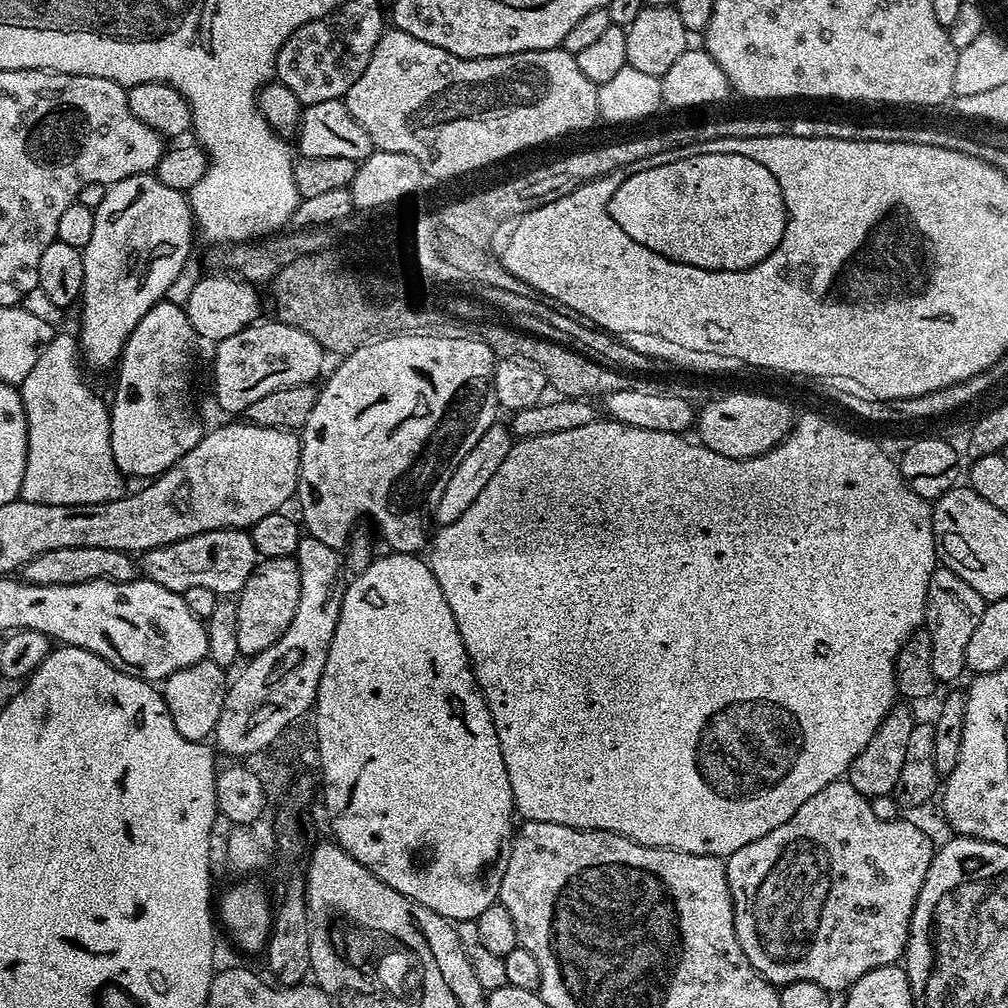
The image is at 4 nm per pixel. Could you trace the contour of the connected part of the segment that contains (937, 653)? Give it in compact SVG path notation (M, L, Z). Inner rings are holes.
M937 567L930 578L928 605L924 611L924 624L930 634L930 662L934 666L937 681L956 680L965 675L966 645L970 643L970 634L974 634L974 626L978 626L978 618L982 618L986 601L958 578L950 569Z

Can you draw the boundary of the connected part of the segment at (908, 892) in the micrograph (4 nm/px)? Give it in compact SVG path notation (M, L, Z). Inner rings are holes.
M847 779L835 780L830 786L818 790L818 794L814 794L814 798L809 798L807 802L802 802L794 818L782 822L778 830L770 830L770 834L758 838L758 842L750 842L742 846L742 850L738 850L733 856L727 857L728 885L734 902L734 926L738 942L746 958L750 958L750 966L754 966L754 970L758 970L762 978L777 986L790 982L818 982L818 986L825 988L829 994L837 994L836 992L843 993L854 982L858 982L862 974L878 966L897 963L903 957L910 934L910 918L914 914L922 882L926 882L926 874L930 870L933 855L934 843L932 844L931 838L918 825L911 824L907 818L899 820L874 818L869 797L858 794L858 790L854 790L854 786L850 786Z

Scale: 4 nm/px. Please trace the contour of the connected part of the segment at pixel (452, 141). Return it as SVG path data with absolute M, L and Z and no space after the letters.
M385 31L381 36L378 46L374 46L374 54L370 54L370 62L366 70L362 70L362 78L350 86L350 90L344 95L343 102L350 110L350 114L370 134L373 145L381 152L397 152L398 154L410 154L422 166L425 177L436 180L452 180L455 176L464 176L467 172L476 172L487 164L496 164L515 152L524 152L527 148L536 148L547 140L556 140L559 136L568 136L571 132L580 132L588 128L592 123L597 123L600 111L598 110L597 85L586 78L578 68L573 53L566 51L561 46L550 50L526 50L509 56L487 56L486 58L474 58L463 60L446 50L438 50L438 46L430 46L422 42L422 38L414 38L414 34Z

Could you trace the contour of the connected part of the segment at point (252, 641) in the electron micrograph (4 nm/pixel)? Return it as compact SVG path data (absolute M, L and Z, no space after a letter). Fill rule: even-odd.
M293 557L261 559L257 563L250 578L246 578L246 586L242 586L234 600L238 610L238 650L241 657L256 656L274 646L274 642L286 634L286 626L290 626L294 610L298 610L299 589L300 571Z

